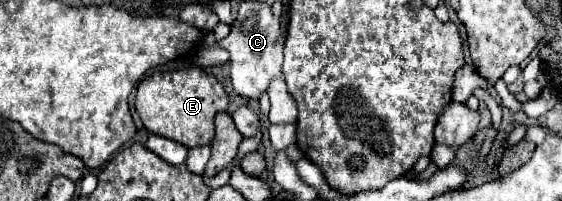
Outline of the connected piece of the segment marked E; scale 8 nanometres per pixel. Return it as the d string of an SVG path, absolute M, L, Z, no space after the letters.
M197 66L173 72L155 72L137 86L135 98L135 110L149 132L181 142L187 148L211 144L215 134L213 118L217 112L227 110L227 104L229 98L223 86L215 80L215 76Z

